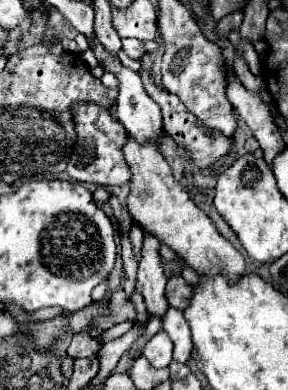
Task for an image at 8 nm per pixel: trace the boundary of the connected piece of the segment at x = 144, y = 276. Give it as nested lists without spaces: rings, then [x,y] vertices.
[[[145,232],[141,260],[137,268],[137,290],[143,294],[149,314],[165,316],[169,308],[165,298],[165,284],[167,284],[167,276],[163,274],[163,264],[159,256],[159,240],[153,234]]]

